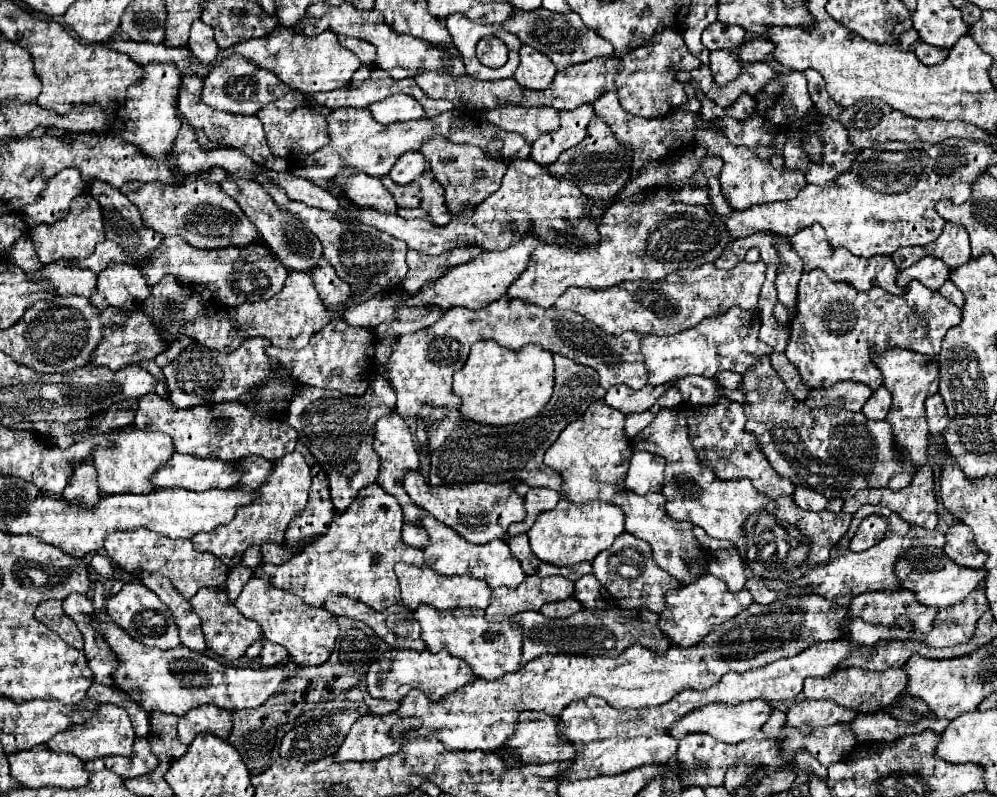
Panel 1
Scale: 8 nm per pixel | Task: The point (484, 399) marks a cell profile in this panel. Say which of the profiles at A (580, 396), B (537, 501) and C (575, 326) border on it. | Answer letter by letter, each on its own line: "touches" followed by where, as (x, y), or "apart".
A: touches (521, 420)
B: apart
C: touches (500, 346)

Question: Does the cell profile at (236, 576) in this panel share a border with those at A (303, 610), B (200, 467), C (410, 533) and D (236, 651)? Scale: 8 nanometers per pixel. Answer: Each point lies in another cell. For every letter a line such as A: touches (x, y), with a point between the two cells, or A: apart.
A: touches (242, 588)
B: apart
C: apart
D: touches (227, 596)

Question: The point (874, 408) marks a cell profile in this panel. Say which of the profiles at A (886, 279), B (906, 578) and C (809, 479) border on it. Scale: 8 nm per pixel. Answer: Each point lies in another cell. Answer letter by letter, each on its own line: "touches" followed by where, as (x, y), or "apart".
A: apart
B: apart
C: touches (871, 418)

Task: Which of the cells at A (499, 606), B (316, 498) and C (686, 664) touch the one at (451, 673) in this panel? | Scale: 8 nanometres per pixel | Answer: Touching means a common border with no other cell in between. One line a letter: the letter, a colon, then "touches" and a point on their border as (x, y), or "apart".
A: apart
B: apart
C: touches (440, 699)

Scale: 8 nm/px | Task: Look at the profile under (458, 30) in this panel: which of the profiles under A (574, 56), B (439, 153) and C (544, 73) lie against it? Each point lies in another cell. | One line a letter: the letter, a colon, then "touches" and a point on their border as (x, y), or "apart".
A: touches (512, 33)
B: apart
C: touches (518, 56)

